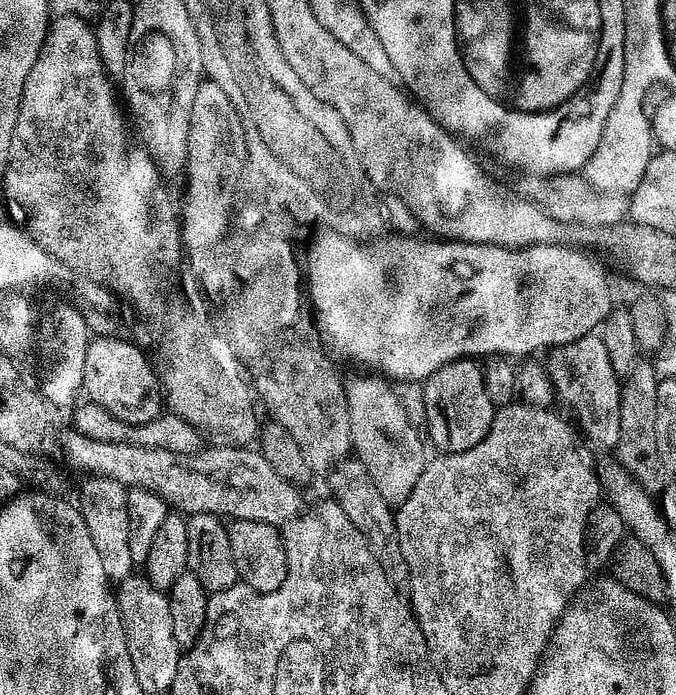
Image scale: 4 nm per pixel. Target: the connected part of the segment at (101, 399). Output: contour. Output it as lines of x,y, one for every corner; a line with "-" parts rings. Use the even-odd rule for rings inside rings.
96,338
86,354
83,391
88,394
87,399
124,424
150,424
162,415
162,384
158,372
156,376
151,362
138,349
124,338

